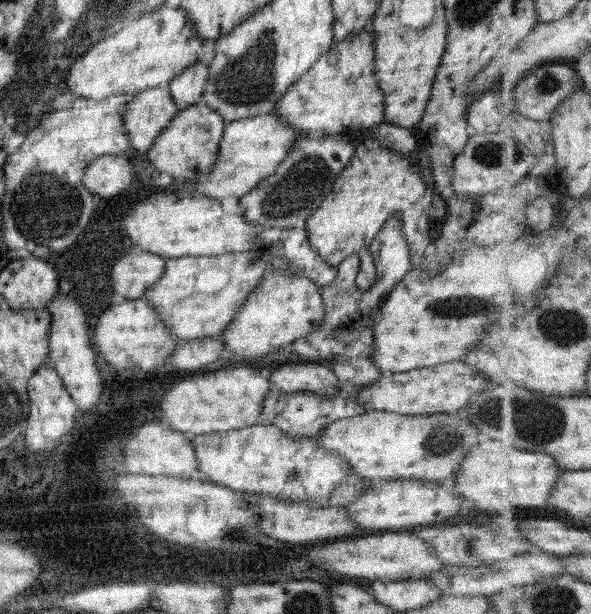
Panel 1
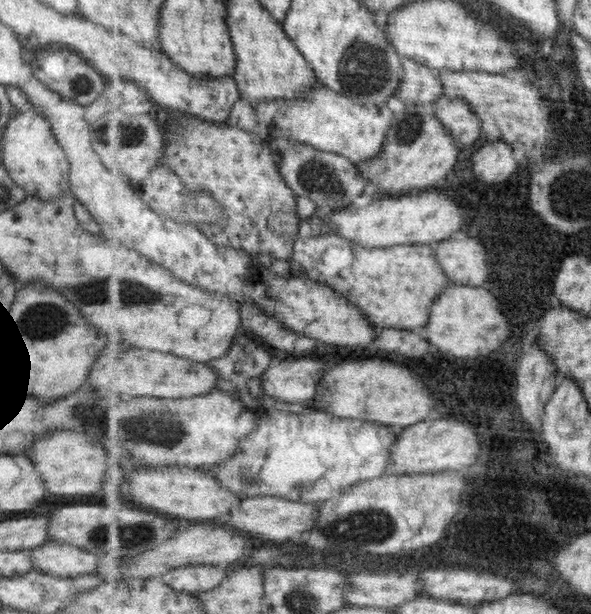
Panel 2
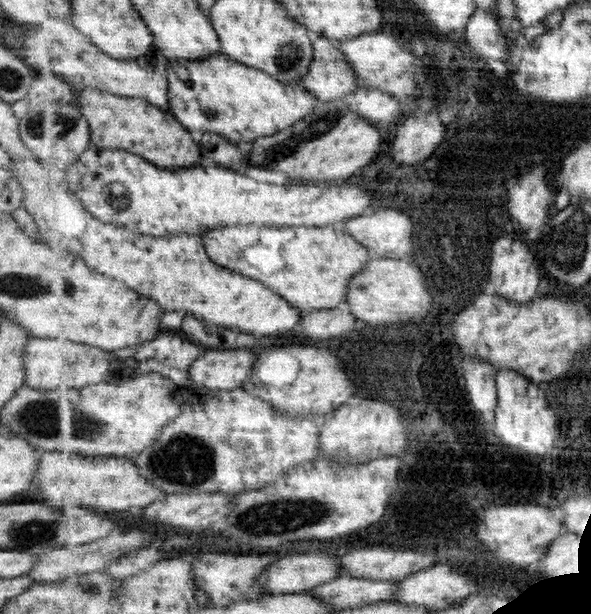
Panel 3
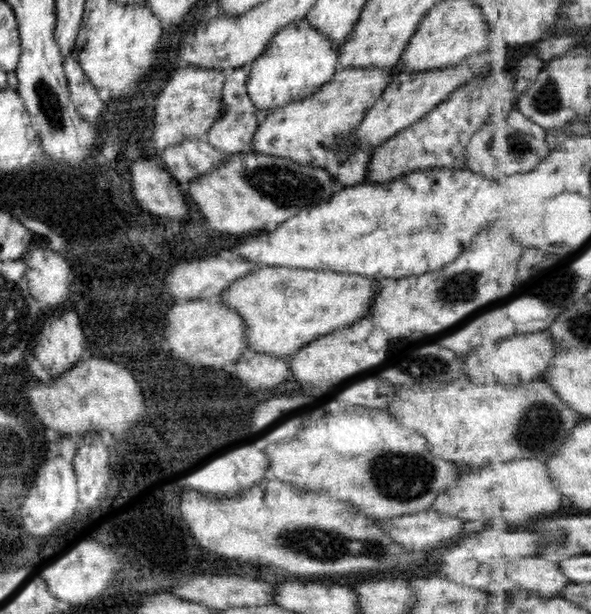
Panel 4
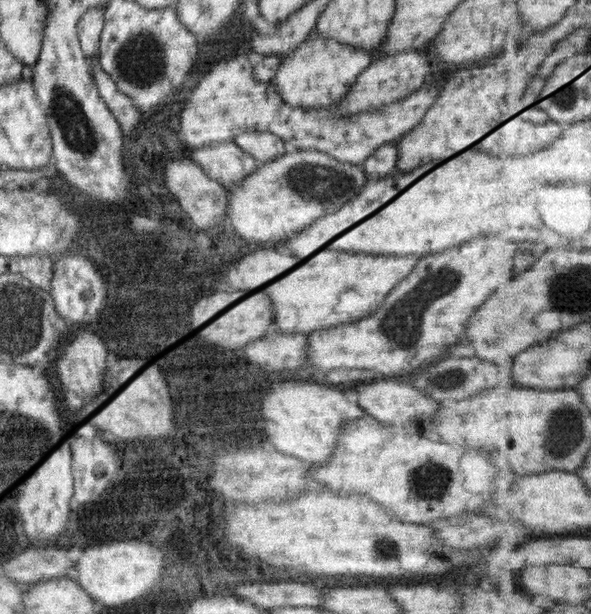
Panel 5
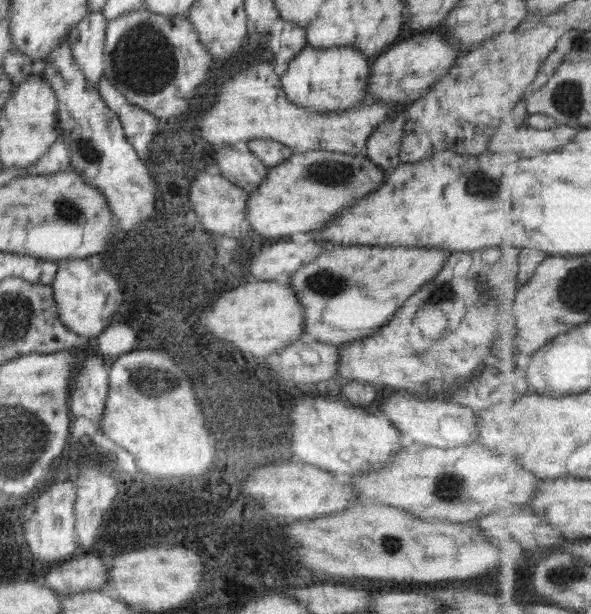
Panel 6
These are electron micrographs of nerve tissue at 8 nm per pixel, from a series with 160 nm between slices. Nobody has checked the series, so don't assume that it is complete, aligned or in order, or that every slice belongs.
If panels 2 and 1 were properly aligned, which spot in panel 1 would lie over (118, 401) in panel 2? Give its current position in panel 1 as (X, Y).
(502, 413)

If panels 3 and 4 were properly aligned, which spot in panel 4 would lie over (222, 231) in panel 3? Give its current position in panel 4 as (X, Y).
(336, 267)

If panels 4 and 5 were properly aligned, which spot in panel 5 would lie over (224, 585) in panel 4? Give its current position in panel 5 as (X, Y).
(229, 585)

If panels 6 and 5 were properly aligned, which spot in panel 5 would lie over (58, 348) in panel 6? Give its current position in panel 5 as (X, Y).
(63, 355)

